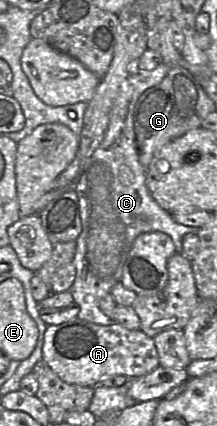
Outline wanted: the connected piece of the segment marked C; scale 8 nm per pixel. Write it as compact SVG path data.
M161 63L156 69L127 76L113 102L102 142L78 170L74 191L79 198L82 231L76 239L77 248L72 262L76 276L69 291L79 306L79 319L105 326L114 323L100 310L99 302L121 281L128 253L139 234L163 232L172 238L175 252L182 253L184 236L196 234L200 228L175 222L172 215L158 205L146 186L145 170L138 157L133 124L136 102L145 90L159 84L169 70L166 64Z

